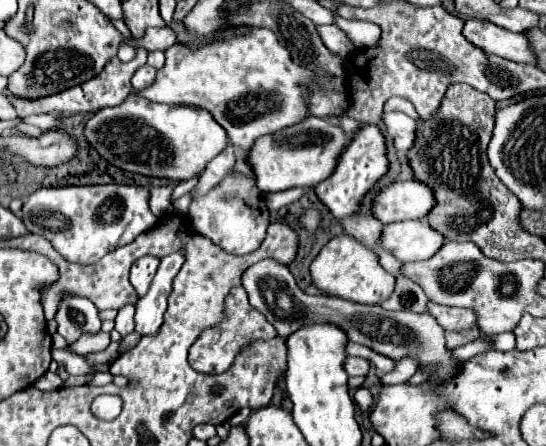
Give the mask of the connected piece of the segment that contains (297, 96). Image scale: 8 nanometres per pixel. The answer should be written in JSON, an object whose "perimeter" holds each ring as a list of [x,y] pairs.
{"perimeter":[[[251,28],[247,34],[209,40],[199,48],[177,42],[165,56],[167,62],[157,72],[155,84],[137,94],[163,104],[187,104],[207,110],[241,150],[249,150],[259,136],[293,126],[307,116],[303,84],[311,82],[313,72],[293,64],[287,48],[279,44],[269,28]]]}

